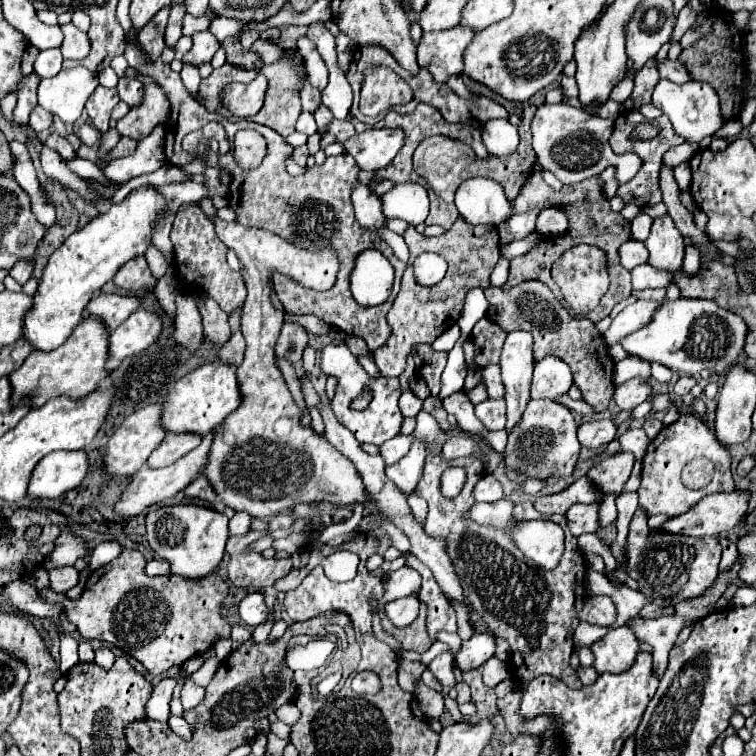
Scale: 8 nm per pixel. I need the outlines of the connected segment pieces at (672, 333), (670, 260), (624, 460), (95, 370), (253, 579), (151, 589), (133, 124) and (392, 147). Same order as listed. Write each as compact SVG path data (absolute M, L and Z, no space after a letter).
M677 299L665 303L647 327L623 337L621 347L641 359L657 361L679 375L697 377L699 371L686 369L709 369L715 377L721 375L733 363L737 363L737 357L745 345L745 327L747 325L739 315L721 309L713 301Z
M669 215L657 217L651 227L651 235L645 241L649 249L649 265L671 275L677 275L683 267L685 245L679 229Z
M617 453L613 457L607 457L593 465L587 471L587 479L593 481L593 487L599 491L599 501L603 501L607 495L621 495L631 469L633 469L633 453Z
M87 317L73 329L69 339L61 347L57 347L49 353L31 351L31 355L25 359L25 363L15 373L9 375L11 389L13 389L13 395L11 395L13 407L17 407L21 401L29 401L31 409L35 409L35 407L45 405L53 397L65 395L65 397L77 401L77 399L93 393L97 383L107 377L107 371L105 371L105 363L109 357L107 337L109 335L107 335L105 325L99 323L99 319L95 319L95 317Z
M249 531L245 537L229 537L227 555L229 555L229 581L235 587L271 587L277 579L291 573L291 557L285 559L265 559L261 553L251 551L249 545L263 537L269 531Z
M123 549L117 559L91 575L81 599L71 601L50 588L39 593L49 603L65 605L67 619L79 629L83 639L99 639L115 645L141 661L151 675L161 675L173 665L205 653L219 637L229 637L231 625L219 613L227 597L227 585L217 573L203 579L183 579L179 575L147 577L143 567L145 557L139 551Z
M145 85L145 101L141 107L131 109L123 119L117 121L117 131L135 141L143 139L159 123L169 119L169 101L165 99L161 87Z
M369 129L349 137L345 143L345 153L353 155L359 169L377 171L385 167L403 147L403 131L393 129Z

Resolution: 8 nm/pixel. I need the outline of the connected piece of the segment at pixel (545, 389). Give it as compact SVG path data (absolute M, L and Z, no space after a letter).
M543 357L535 363L531 397L533 399L555 399L569 391L573 377L569 367L557 357Z

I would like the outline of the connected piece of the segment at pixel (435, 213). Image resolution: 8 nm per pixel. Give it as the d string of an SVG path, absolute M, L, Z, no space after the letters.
M431 191L431 213L425 219L425 225L441 225L445 231L451 229L455 219L459 217L453 203L445 203L443 199L437 199L437 195Z

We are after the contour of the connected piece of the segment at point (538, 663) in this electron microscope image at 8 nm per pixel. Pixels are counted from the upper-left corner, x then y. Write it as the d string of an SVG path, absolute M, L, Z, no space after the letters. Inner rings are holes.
M429 453L427 459L425 459L425 467L423 467L423 475L417 483L417 489L415 493L419 497L423 497L427 503L429 503L429 515L427 515L427 523L425 523L425 531L431 535L431 537L443 537L447 539L447 553L451 557L451 563L455 565L457 569L457 575L463 583L463 591L465 591L465 597L469 599L471 607L475 611L479 611L479 615L485 619L485 623L497 633L501 635L503 639L509 641L511 645L511 651L513 651L513 657L511 657L511 675L513 679L523 679L521 683L527 683L529 679L535 679L537 675L551 675L555 679L561 679L567 687L573 687L573 689L581 689L583 683L579 681L577 677L577 671L571 669L569 665L569 657L573 653L573 629L577 627L579 619L577 619L577 613L581 611L581 605L585 603L587 599L587 593L585 593L585 559L583 559L583 553L579 551L577 547L577 537L571 535L571 531L565 531L565 551L561 555L561 563L551 569L551 571L545 571L543 567L535 565L531 559L527 559L517 547L515 543L511 541L511 537L503 531L503 529L497 529L497 527L485 527L485 525L477 525L477 523L471 523L463 517L465 511L471 509L471 505L475 503L473 499L473 487L477 483L477 479L481 479L481 475L485 473L485 467L481 465L479 459L475 457L465 457L465 459L455 459L455 461L447 461L443 459L439 453ZM451 465L461 465L465 467L467 471L467 481L465 481L465 487L461 491L461 495L457 499L445 499L441 495L441 489L439 489L439 477L441 473L451 467Z

